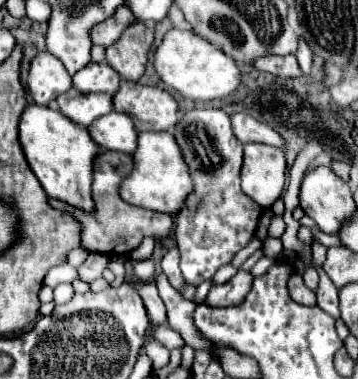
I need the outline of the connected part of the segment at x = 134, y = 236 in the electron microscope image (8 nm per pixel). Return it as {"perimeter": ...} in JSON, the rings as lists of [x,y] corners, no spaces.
{"perimeter":[[[98,152],[94,158],[94,182],[92,182],[92,200],[94,210],[86,212],[82,210],[82,236],[81,246],[88,252],[100,252],[100,254],[128,254],[142,242],[144,236],[150,238],[166,238],[174,220],[166,212],[154,212],[146,208],[136,208],[128,202],[124,202],[118,196],[118,186],[126,174],[130,174],[130,154],[118,154],[118,152]]]}

